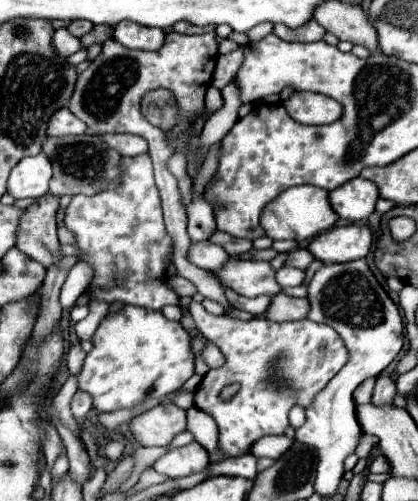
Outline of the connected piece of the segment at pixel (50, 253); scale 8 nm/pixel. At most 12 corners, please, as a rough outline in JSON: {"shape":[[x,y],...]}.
{"shape":[[45,194],[19,220],[17,248],[45,268],[63,256],[55,214]]}

